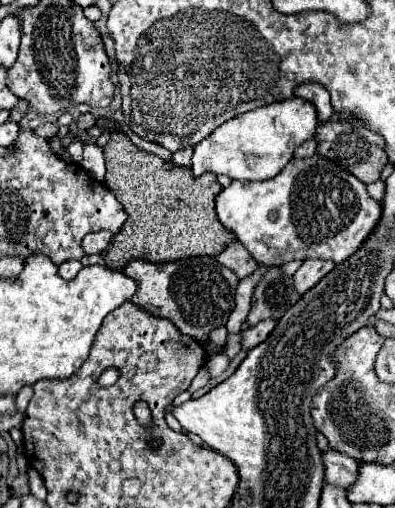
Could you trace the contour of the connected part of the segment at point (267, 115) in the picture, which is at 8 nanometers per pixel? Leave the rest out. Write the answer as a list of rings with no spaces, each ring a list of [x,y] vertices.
[[[298,96],[256,108],[224,122],[208,138],[204,138],[194,148],[192,172],[194,176],[214,172],[226,174],[234,180],[270,180],[288,164],[294,150],[314,136],[316,126],[318,118],[314,104]]]

